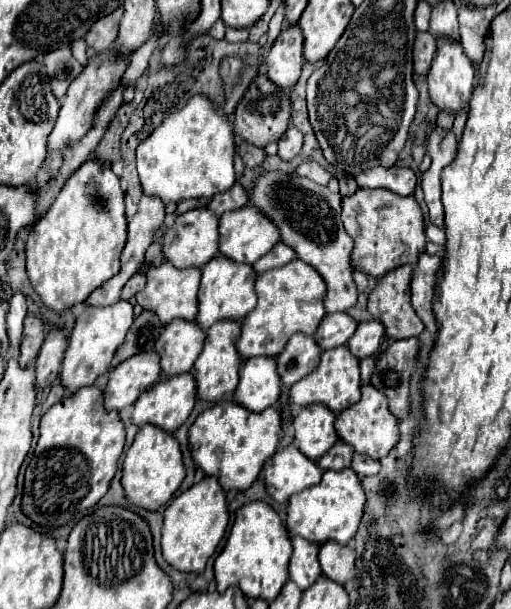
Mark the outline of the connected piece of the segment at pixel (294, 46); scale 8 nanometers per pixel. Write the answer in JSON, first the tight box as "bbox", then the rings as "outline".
{"bbox":[266,23,304,87],"outline":[[[298,23],[286,25],[266,55],[268,79],[280,87],[294,87],[302,71],[304,37]]]}

